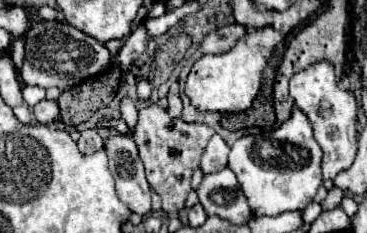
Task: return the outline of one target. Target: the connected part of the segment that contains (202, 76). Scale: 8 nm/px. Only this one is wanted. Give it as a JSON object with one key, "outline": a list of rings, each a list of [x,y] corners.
{"outline":[[[272,27],[250,29],[234,49],[222,55],[204,55],[198,59],[188,75],[184,93],[188,95],[190,103],[198,111],[218,111],[218,113],[240,113],[246,111],[254,97],[260,91],[262,71],[274,51],[274,47],[282,41],[282,35]]]}

